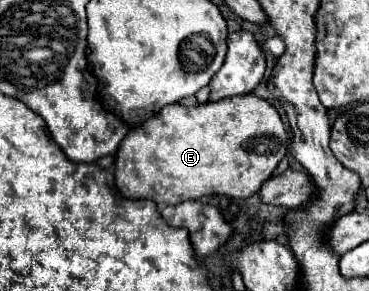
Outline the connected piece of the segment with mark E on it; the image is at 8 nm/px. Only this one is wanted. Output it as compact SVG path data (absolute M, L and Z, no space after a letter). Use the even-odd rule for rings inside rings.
M253 93L197 107L171 105L123 139L115 155L115 183L125 197L147 197L159 207L203 195L247 199L273 175L287 151L289 139L279 113Z

